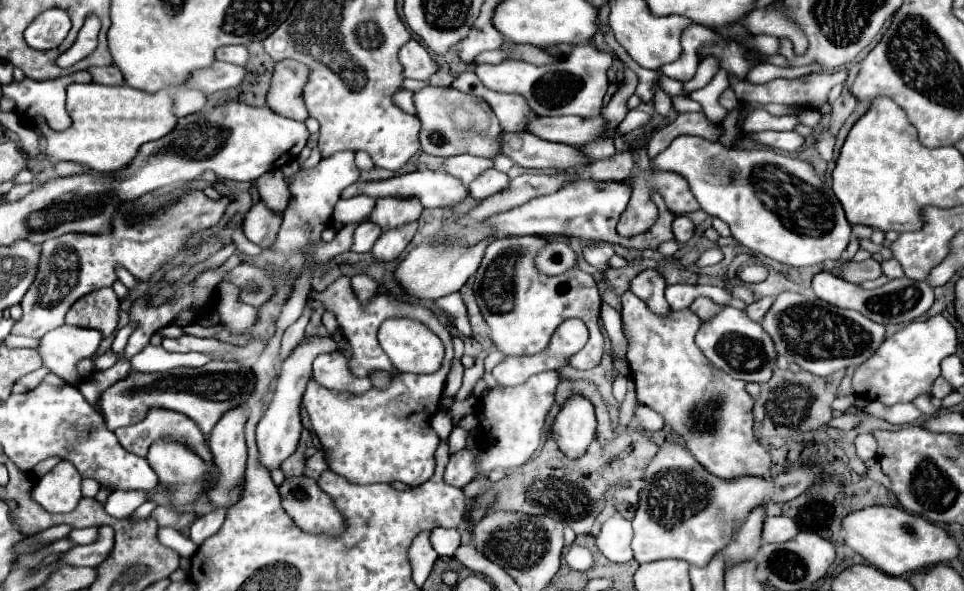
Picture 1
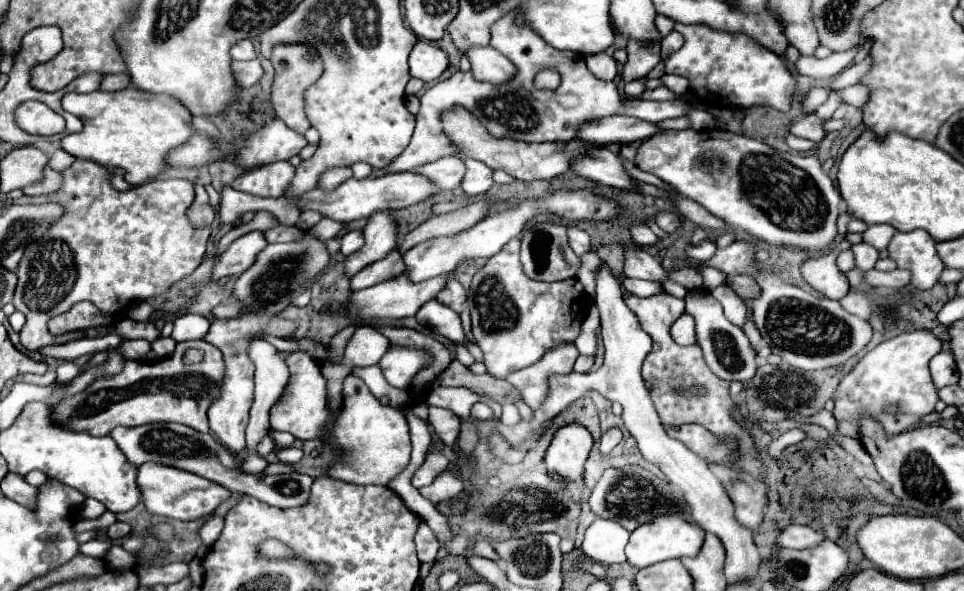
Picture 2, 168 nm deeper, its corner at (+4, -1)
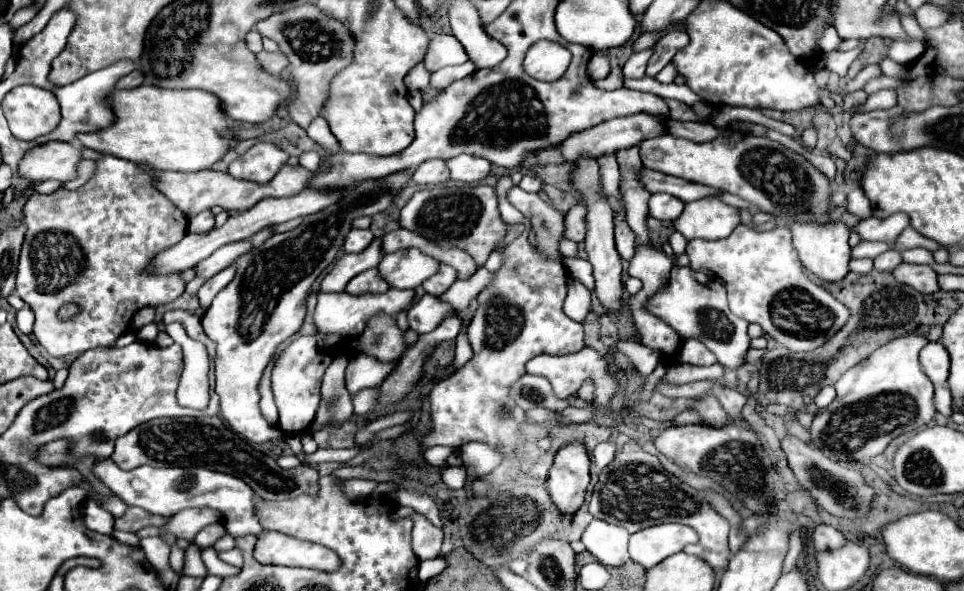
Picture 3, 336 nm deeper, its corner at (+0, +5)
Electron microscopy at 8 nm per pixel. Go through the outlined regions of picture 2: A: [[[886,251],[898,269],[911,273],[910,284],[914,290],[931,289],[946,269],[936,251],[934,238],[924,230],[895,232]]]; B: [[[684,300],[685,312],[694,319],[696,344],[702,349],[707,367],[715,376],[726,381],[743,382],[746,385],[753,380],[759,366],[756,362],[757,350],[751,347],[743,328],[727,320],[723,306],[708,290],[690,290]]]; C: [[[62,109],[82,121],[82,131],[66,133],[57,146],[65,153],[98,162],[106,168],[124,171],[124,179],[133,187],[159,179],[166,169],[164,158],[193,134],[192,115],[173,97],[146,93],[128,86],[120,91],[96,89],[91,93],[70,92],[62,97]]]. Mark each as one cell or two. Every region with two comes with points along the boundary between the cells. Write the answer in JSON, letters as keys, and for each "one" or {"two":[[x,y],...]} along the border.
{"A":"one","B":"one","C":"one"}

